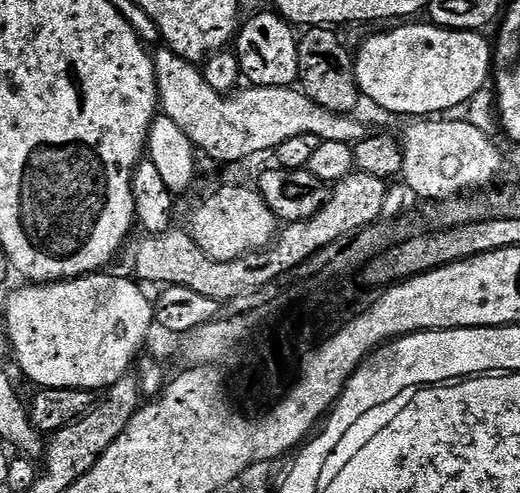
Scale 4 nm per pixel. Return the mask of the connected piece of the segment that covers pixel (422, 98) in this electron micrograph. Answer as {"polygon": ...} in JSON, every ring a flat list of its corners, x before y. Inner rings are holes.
{"polygon":[[400,23,395,27,388,27,385,33,376,33,373,37,368,37,364,41,364,46,360,50,355,50,355,66,357,87,365,98,372,100,374,104,380,109,385,109,388,113,401,113,402,116,408,117,404,119,428,119,433,115,444,115,447,109,456,109,459,105,467,106,472,100,472,97,484,86,487,86,490,81,490,74,492,71,492,50,493,46,483,36,483,32,468,32,466,30,450,30,440,28,433,23,425,23,426,25,412,25,416,23]]}

